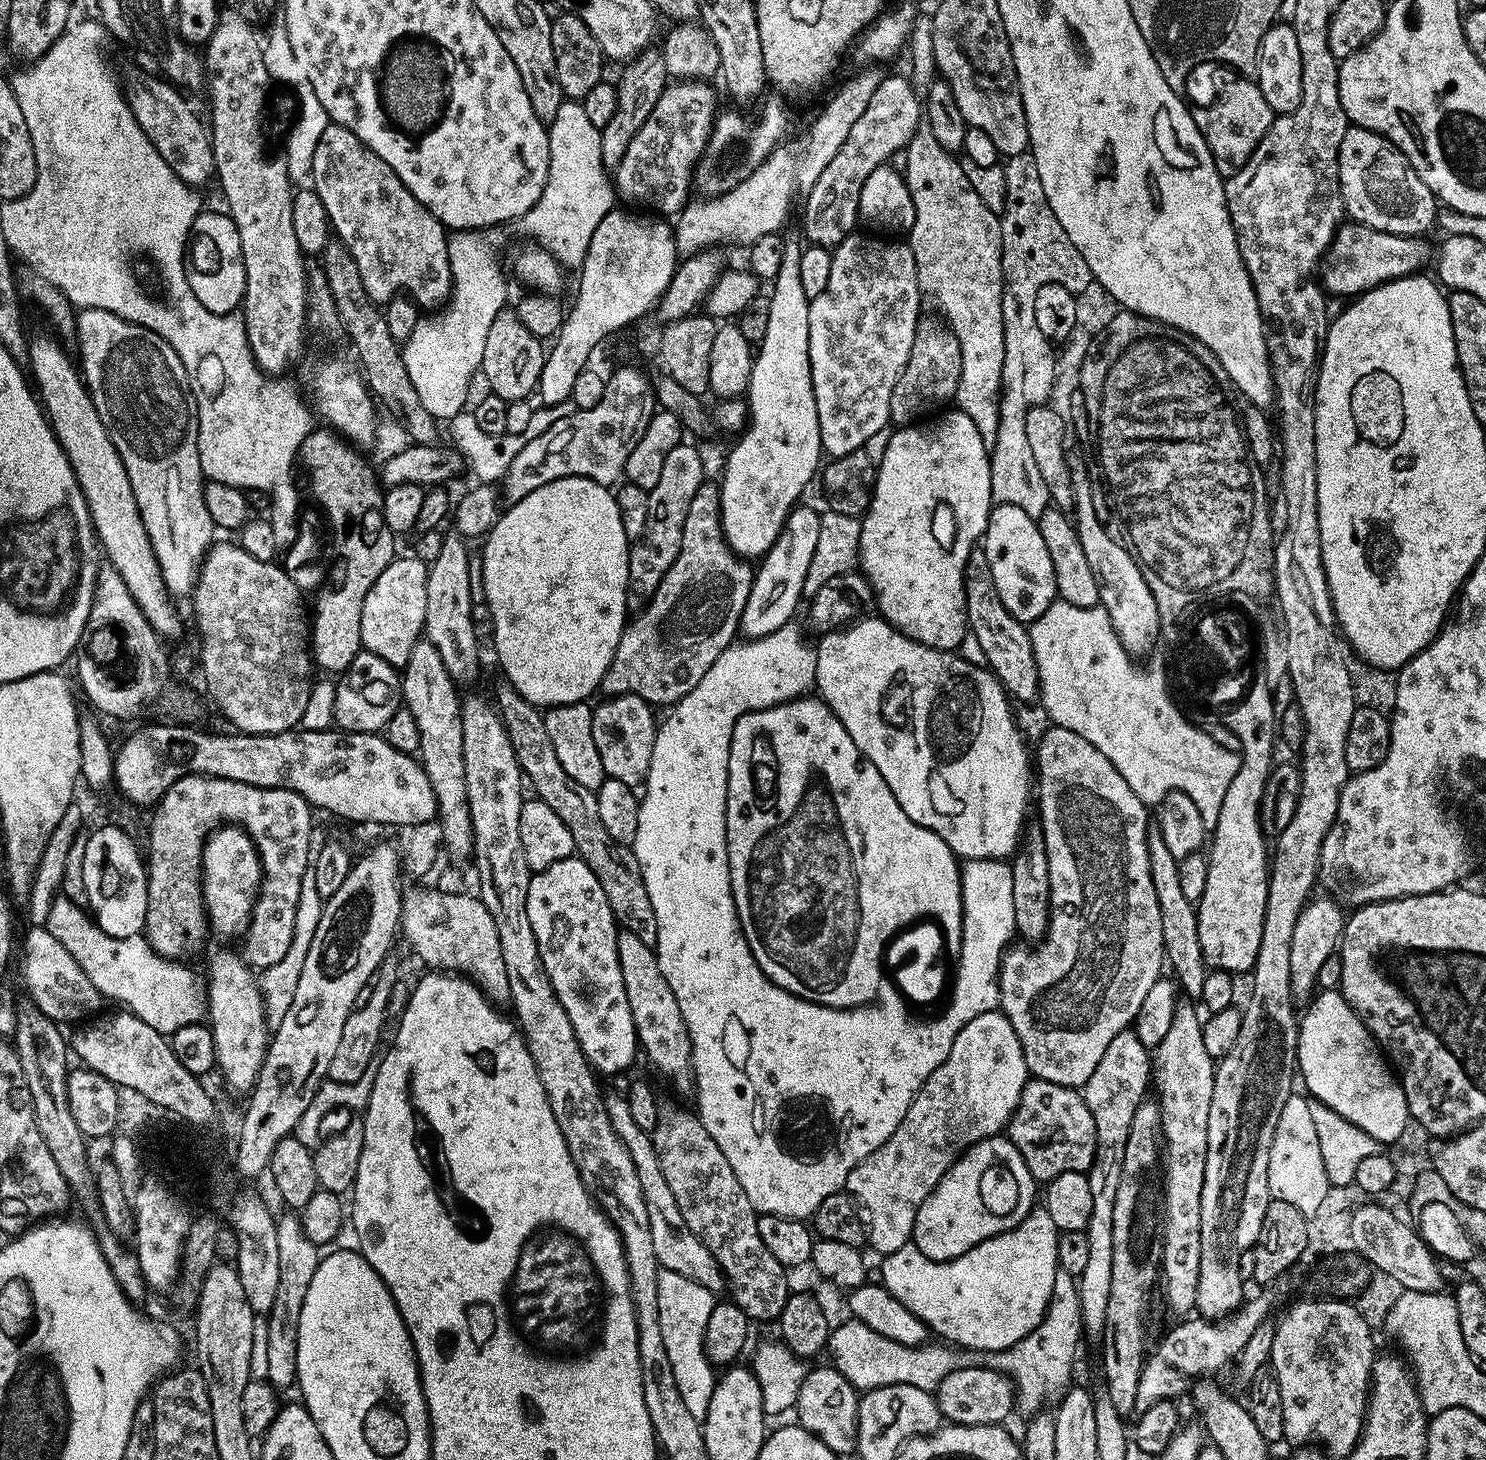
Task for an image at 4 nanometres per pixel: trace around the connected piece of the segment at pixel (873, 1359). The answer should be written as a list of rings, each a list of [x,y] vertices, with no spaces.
[[[852,1318],[849,1321],[849,1324],[842,1325],[840,1329],[837,1327],[831,1333],[827,1351],[832,1352],[831,1363],[836,1371],[841,1372],[864,1394],[888,1386],[914,1386],[935,1393],[942,1381],[950,1378],[950,1374],[963,1368],[975,1368],[982,1360],[979,1352],[961,1350],[944,1342],[928,1342],[923,1347],[907,1348],[875,1333],[858,1319]]]

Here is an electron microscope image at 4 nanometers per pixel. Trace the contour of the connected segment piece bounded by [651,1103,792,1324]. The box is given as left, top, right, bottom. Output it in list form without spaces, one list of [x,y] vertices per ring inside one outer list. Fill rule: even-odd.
[[[665,1103],[651,1137],[658,1150],[662,1174],[678,1201],[682,1218],[694,1236],[714,1255],[730,1292],[732,1288],[733,1303],[755,1323],[779,1321],[792,1295],[788,1270],[764,1245],[758,1229],[759,1213],[710,1130],[706,1130],[695,1111],[687,1112]]]

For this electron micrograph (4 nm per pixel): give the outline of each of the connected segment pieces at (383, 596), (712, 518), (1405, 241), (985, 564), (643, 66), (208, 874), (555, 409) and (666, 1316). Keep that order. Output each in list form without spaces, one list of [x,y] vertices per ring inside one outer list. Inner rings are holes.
[[[414,554],[403,556],[393,560],[392,565],[382,574],[382,578],[378,578],[378,582],[374,582],[374,590],[370,590],[370,594],[366,594],[366,602],[362,606],[363,651],[382,658],[382,662],[386,662],[391,668],[397,670],[406,668],[417,642],[425,635],[424,623],[428,605],[429,565]]]
[[[712,482],[704,487],[694,498],[690,506],[690,514],[686,517],[686,530],[682,534],[682,550],[666,578],[662,578],[662,586],[647,601],[640,616],[631,621],[622,634],[622,642],[616,651],[611,670],[606,674],[602,685],[605,697],[637,696],[647,704],[659,706],[679,704],[686,694],[710,674],[714,662],[728,648],[737,643],[740,632],[740,619],[746,610],[746,602],[750,602],[750,590],[756,581],[756,573],[749,561],[739,557],[732,551],[724,539],[724,524],[720,520],[720,489]]]
[[[1348,222],[1336,233],[1336,241],[1328,249],[1327,256],[1322,261],[1322,284],[1333,297],[1348,296],[1347,298],[1359,298],[1365,292],[1372,292],[1383,284],[1390,284],[1393,280],[1402,280],[1405,276],[1414,276],[1423,273],[1428,263],[1433,263],[1434,248],[1427,244],[1424,238],[1409,238],[1395,236],[1379,232],[1373,228],[1367,228],[1364,224]]]
[[[976,547],[970,554],[970,562],[966,562],[964,589],[968,627],[983,647],[988,659],[987,667],[995,672],[1013,701],[1037,703],[1040,700],[1040,675],[1034,658],[1031,631],[1025,624],[1018,622],[1010,610],[1006,610],[1006,602],[1002,602],[994,586],[994,570],[990,570],[990,558],[986,558],[983,547]]]
[[[649,50],[641,52],[635,60],[627,65],[624,77],[618,80],[616,93],[618,94],[618,111],[614,114],[610,126],[606,126],[601,131],[602,138],[602,158],[604,166],[609,170],[615,170],[626,158],[626,150],[630,150],[630,142],[638,138],[638,130],[646,126],[650,114],[654,114],[654,106],[658,106],[662,94],[670,83],[670,77],[666,70],[666,58],[663,51]]]
[[[221,826],[209,835],[202,853],[202,883],[204,885],[204,906],[211,931],[222,936],[243,933],[252,919],[258,893],[264,883],[264,866],[260,851],[252,837],[239,826]]]
[[[571,403],[554,405],[552,407],[540,406],[535,409],[530,426],[527,427],[522,434],[514,434],[513,436],[491,436],[478,427],[475,411],[465,410],[459,412],[458,415],[450,422],[452,428],[452,440],[456,451],[461,452],[464,456],[467,467],[470,472],[477,476],[481,485],[497,485],[508,472],[510,466],[514,462],[514,458],[518,458],[518,454],[522,454],[522,450],[526,450],[526,446],[530,446],[530,442],[534,442],[534,438],[542,438],[542,434],[546,434],[550,430],[550,426],[554,426],[554,422],[558,422],[562,418],[571,416],[574,411]]]
[[[661,1271],[658,1278],[658,1310],[662,1338],[666,1342],[666,1354],[670,1354],[674,1382],[678,1382],[678,1390],[686,1406],[693,1410],[708,1409],[718,1383],[717,1369],[708,1361],[704,1349],[706,1326],[710,1326],[710,1314],[714,1314],[717,1303],[717,1297],[706,1290],[706,1286],[698,1286],[698,1282],[682,1278],[682,1274]]]

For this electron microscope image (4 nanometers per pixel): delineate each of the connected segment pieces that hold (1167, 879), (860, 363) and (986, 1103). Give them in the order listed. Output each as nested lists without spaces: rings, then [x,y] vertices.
[[[1158,822],[1149,823],[1147,848],[1150,850],[1151,877],[1158,891],[1158,902],[1162,911],[1162,928],[1165,957],[1178,976],[1177,981],[1189,995],[1191,1001],[1198,1002],[1204,997],[1205,978],[1208,967],[1204,962],[1204,951],[1201,948],[1200,919],[1195,905],[1186,898],[1180,883],[1179,861],[1176,860],[1166,845]]]
[[[860,235],[848,236],[832,252],[830,286],[826,286],[826,294],[813,300],[810,306],[810,366],[814,398],[818,402],[822,446],[832,460],[865,451],[870,438],[892,424],[891,398],[910,362],[915,334],[922,319],[920,275],[911,247],[904,242],[885,242],[871,235]]]
[[[1003,1011],[987,1012],[974,1018],[974,1022],[970,1022],[958,1034],[954,1050],[950,1050],[950,1058],[924,1084],[924,1089],[917,1094],[902,1126],[898,1126],[896,1133],[877,1152],[870,1154],[866,1162],[859,1164],[848,1179],[847,1191],[866,1217],[868,1244],[880,1258],[898,1254],[898,1250],[912,1243],[918,1214],[925,1211],[926,1205],[945,1183],[960,1157],[975,1144],[993,1140],[1007,1129],[1018,1110],[1029,1079],[1024,1047]]]

